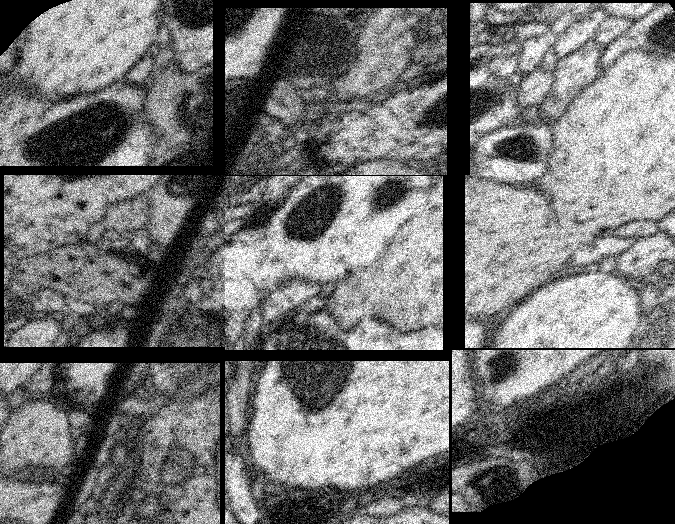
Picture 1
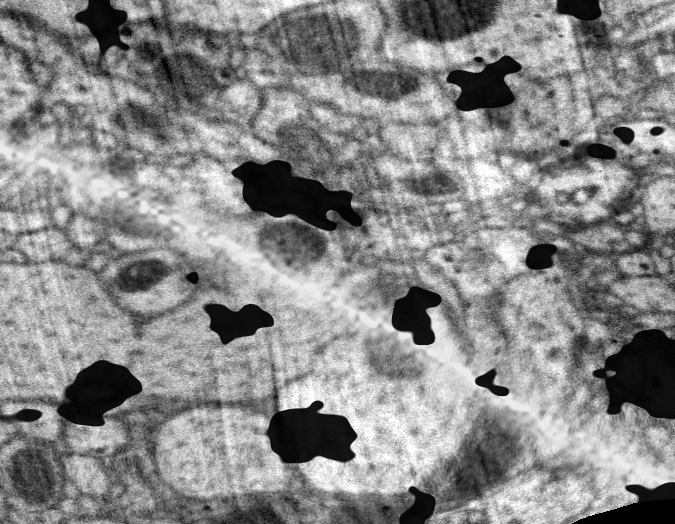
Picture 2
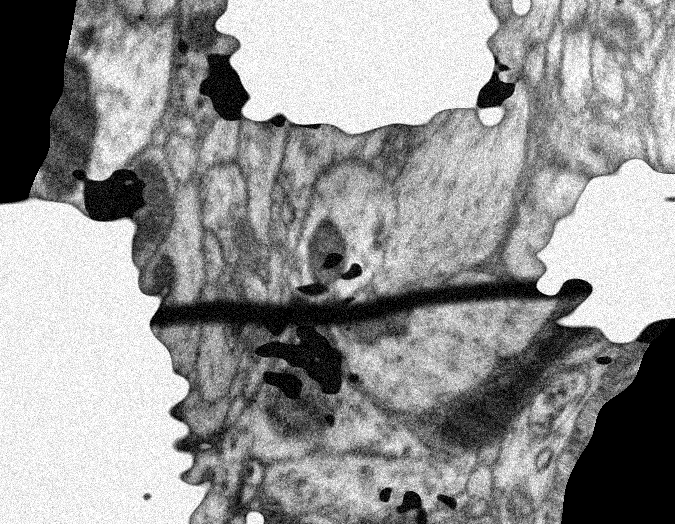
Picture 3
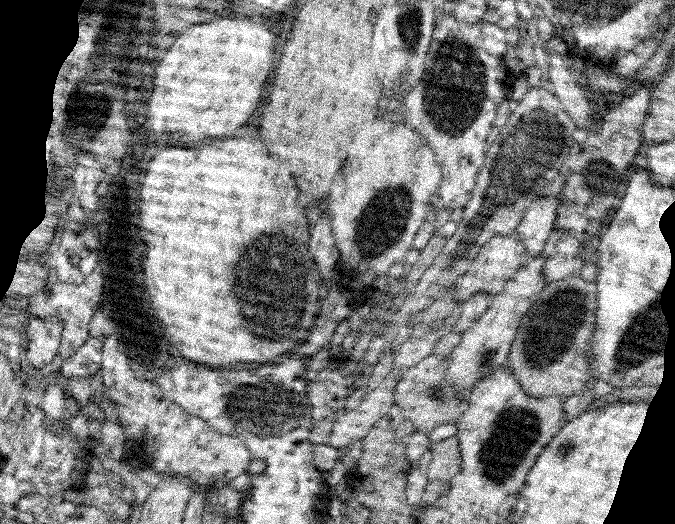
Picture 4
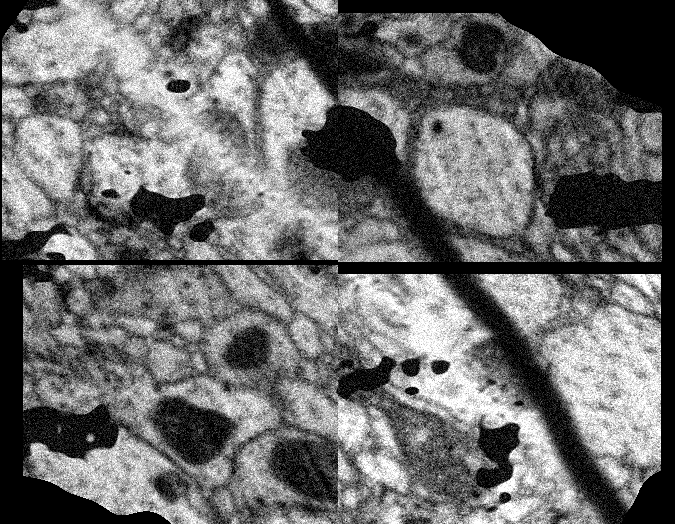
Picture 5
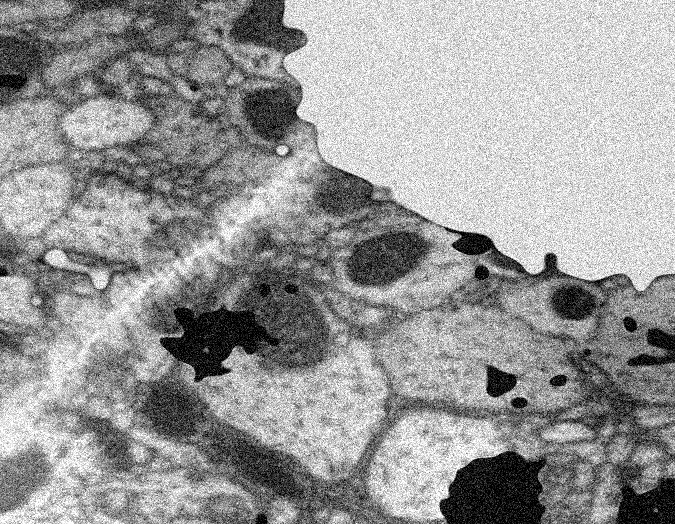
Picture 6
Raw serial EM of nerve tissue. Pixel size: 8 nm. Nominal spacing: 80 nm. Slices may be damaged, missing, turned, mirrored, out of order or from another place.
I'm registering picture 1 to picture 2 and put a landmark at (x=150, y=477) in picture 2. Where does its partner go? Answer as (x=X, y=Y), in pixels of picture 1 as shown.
(x=645, y=301)

